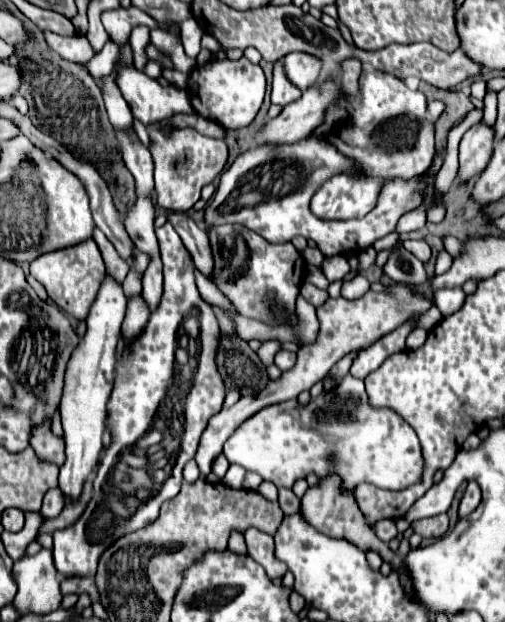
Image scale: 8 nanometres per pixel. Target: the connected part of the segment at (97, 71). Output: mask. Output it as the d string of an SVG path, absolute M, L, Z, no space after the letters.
M108 40L101 50L101 54L97 54L91 62L87 63L88 71L98 87L101 87L101 78L112 72L118 55L118 46L111 40Z

